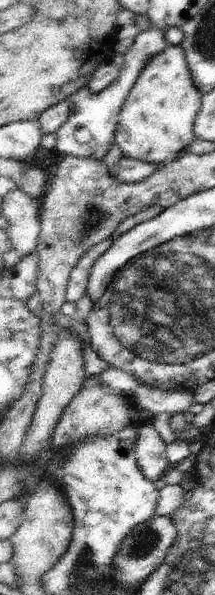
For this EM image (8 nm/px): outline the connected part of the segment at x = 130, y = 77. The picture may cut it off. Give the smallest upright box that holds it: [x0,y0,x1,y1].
[57,28,171,161]

